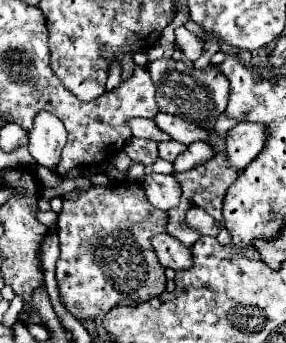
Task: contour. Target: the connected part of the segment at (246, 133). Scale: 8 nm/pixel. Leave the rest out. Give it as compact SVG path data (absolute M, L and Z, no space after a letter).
M238 123L226 135L226 161L242 171L264 147L264 127L258 123Z

